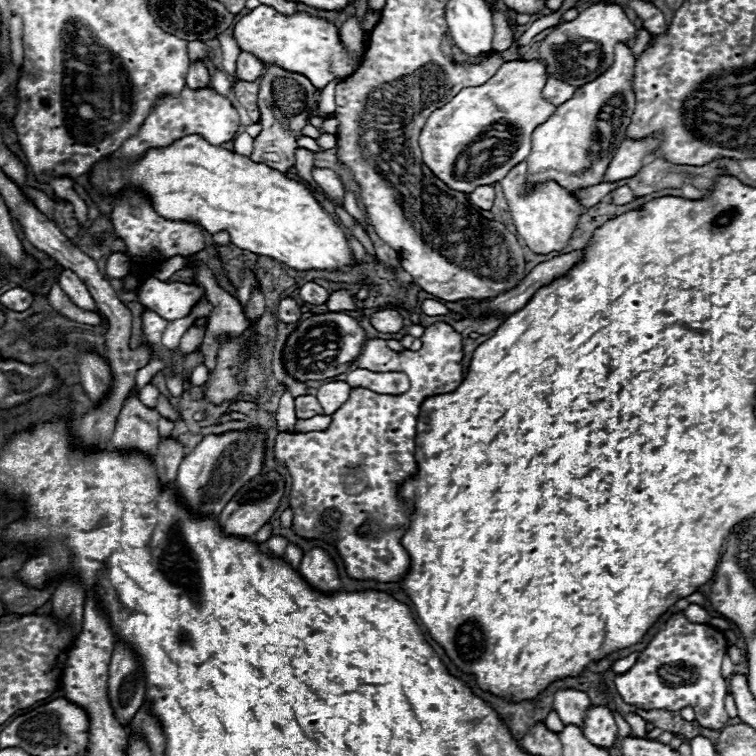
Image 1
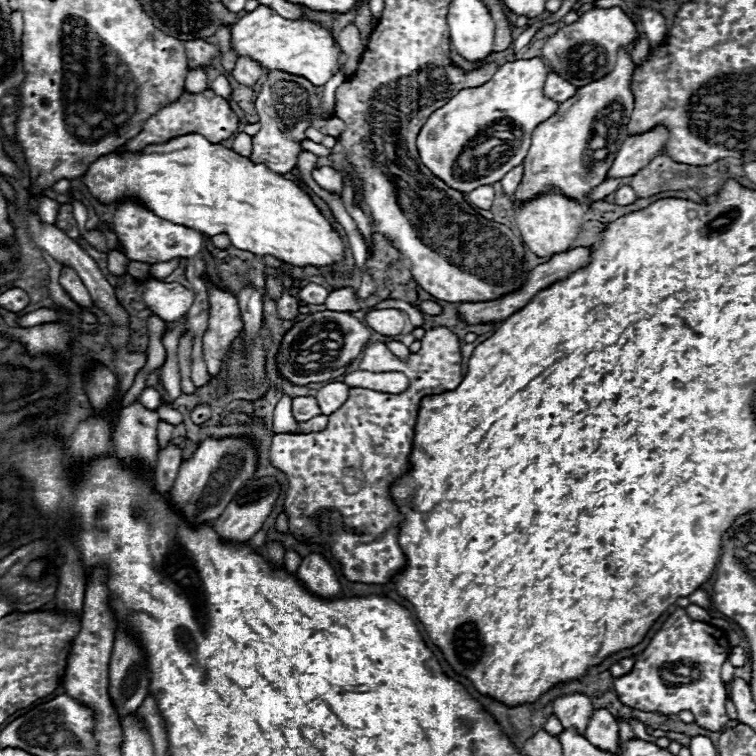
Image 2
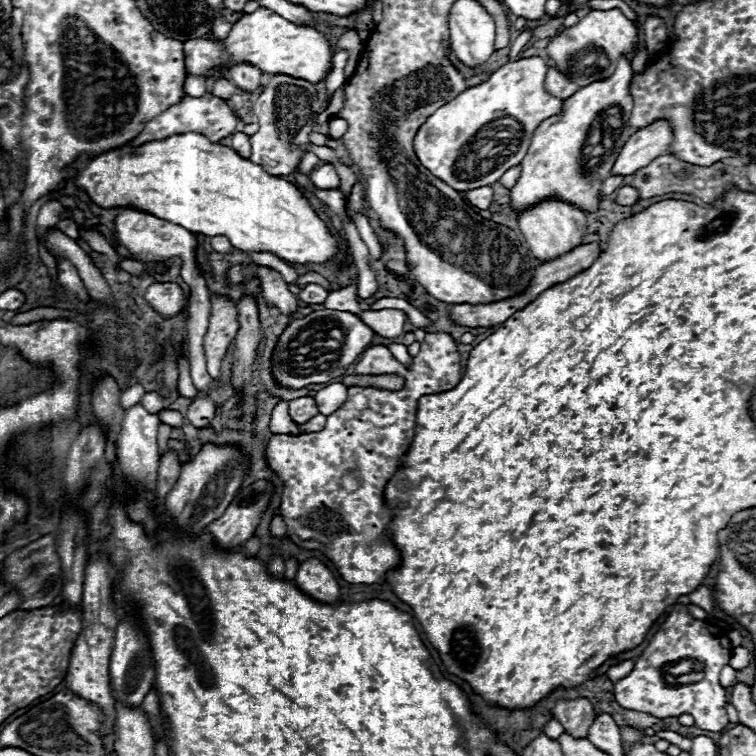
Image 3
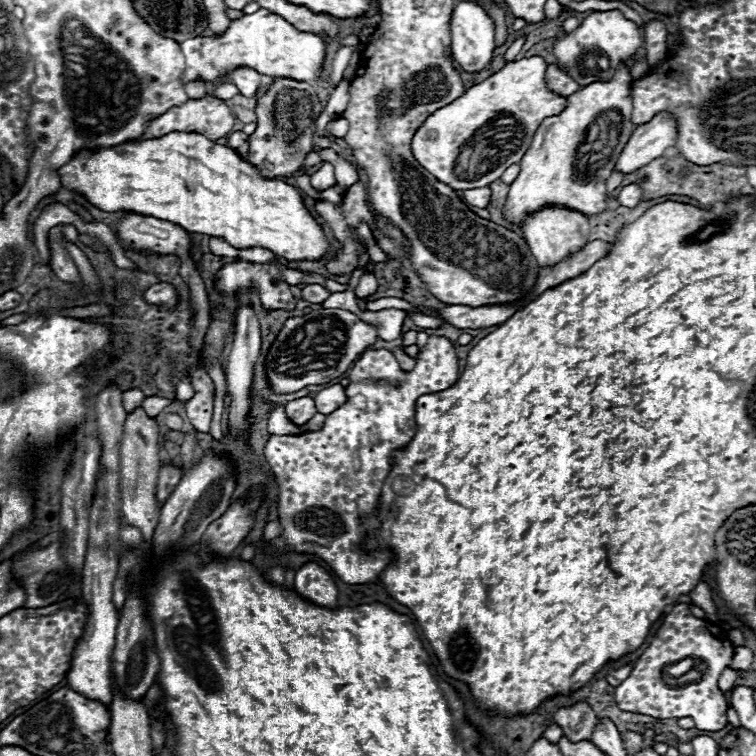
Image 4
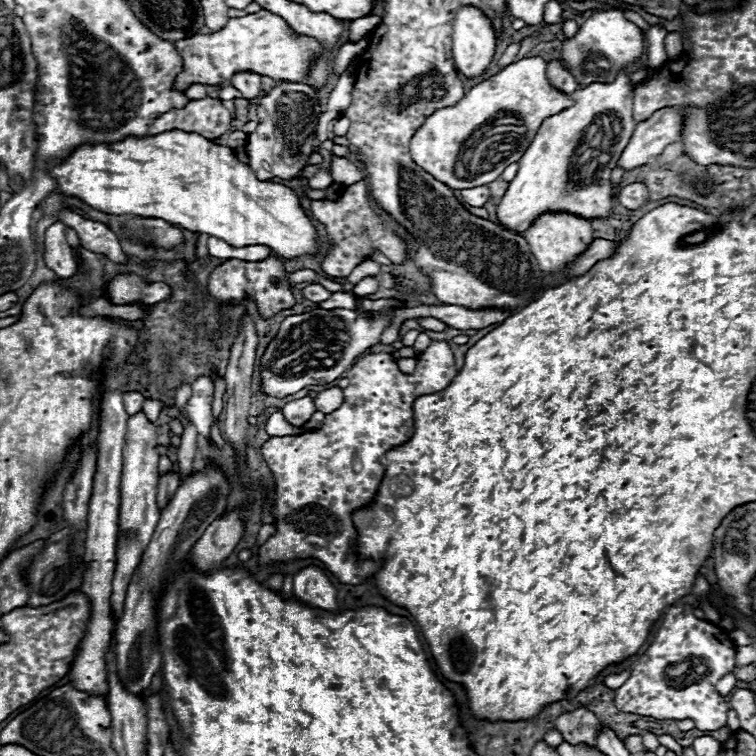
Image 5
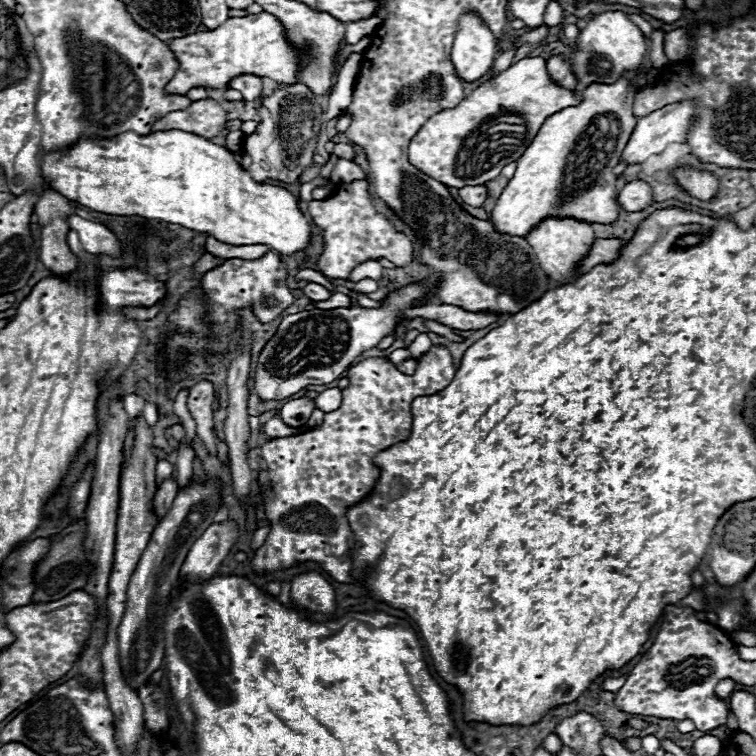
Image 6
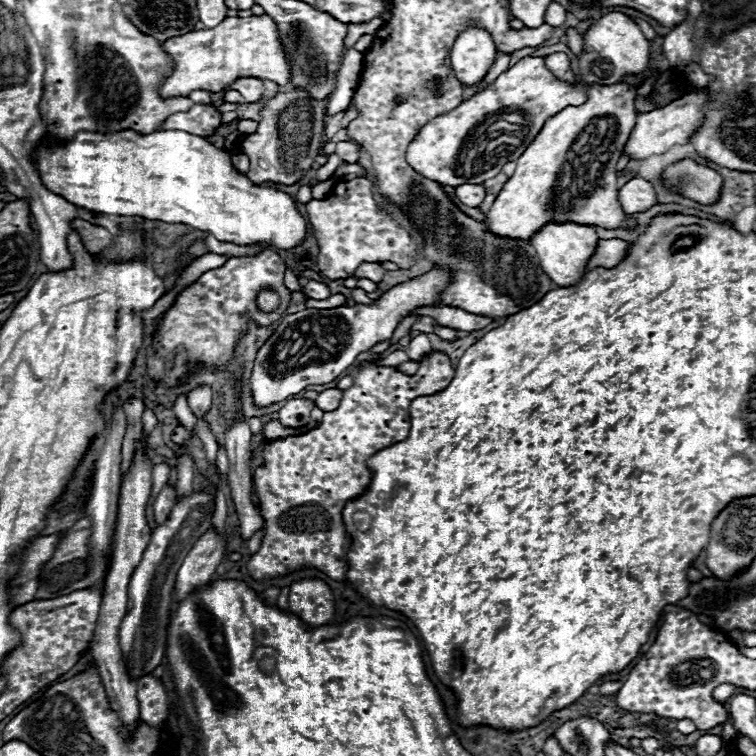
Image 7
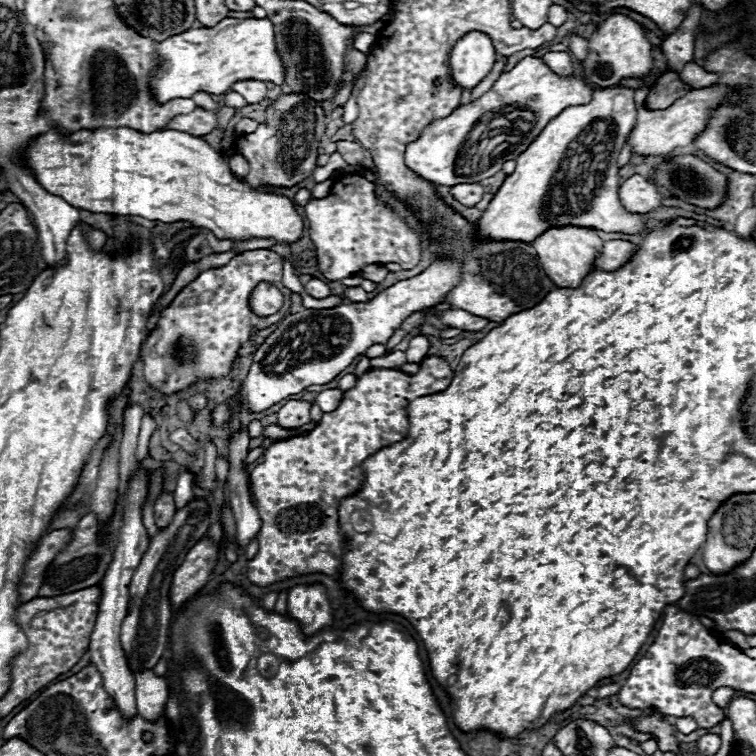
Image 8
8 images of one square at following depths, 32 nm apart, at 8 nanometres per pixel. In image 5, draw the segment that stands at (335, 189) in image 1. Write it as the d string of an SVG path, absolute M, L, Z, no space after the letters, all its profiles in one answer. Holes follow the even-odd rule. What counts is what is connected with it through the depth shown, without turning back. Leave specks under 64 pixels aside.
M324 162L322 164L322 168L320 168L320 172L316 174L316 176L312 176L308 181L308 188L310 189L322 189L328 188L328 186L332 186L332 174L330 174L332 170L330 170L330 164L328 162Z

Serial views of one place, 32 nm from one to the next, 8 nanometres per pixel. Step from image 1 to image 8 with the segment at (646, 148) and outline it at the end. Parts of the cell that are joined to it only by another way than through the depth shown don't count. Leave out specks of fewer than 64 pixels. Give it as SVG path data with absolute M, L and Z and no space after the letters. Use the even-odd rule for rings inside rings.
M645 83L634 94L637 121L634 130L630 132L628 144L630 144L630 150L634 154L640 154L640 156L666 154L666 152L670 152L676 146L688 146L688 144L692 144L692 140L706 128L710 110L726 96L726 88L724 86L718 86L718 88L710 86L710 88L688 92L684 98L678 98L672 106L668 106L664 110L646 110L641 106L641 97L643 97L643 93L649 93L649 91L650 84Z

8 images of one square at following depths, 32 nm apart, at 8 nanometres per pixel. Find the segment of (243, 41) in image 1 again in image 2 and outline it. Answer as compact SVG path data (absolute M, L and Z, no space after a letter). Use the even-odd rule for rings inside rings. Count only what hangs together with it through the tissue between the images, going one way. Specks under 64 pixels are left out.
M258 6L254 12L248 12L244 18L240 18L232 26L232 42L240 56L246 54L254 58L262 68L266 70L278 68L288 74L304 76L314 86L326 84L336 72L342 72L342 74L346 72L346 68L340 66L338 62L338 56L342 54L342 50L334 42L332 30L308 18L288 20L268 6Z

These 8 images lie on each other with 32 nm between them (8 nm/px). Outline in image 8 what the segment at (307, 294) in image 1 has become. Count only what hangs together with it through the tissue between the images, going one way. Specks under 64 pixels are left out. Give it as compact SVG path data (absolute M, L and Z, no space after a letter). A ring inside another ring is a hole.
M312 278L306 286L304 286L306 294L310 294L312 298L328 298L330 296L330 288L326 282L322 282L320 278Z

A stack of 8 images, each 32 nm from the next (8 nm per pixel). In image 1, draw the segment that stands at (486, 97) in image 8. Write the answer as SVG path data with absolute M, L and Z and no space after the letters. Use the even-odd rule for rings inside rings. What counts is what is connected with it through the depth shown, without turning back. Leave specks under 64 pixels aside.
M510 60L510 62L504 62L500 66L500 70L486 84L474 86L474 88L464 88L462 92L458 92L446 106L442 106L430 114L430 118L426 120L426 124L420 132L418 142L420 142L424 164L446 186L450 186L458 192L464 192L464 194L472 194L474 188L478 188L478 186L500 182L508 174L510 168L514 168L516 164L526 160L526 156L530 154L532 132L556 112L556 108L548 100L542 98L542 88L544 88L546 80L548 80L548 72L542 62Z

